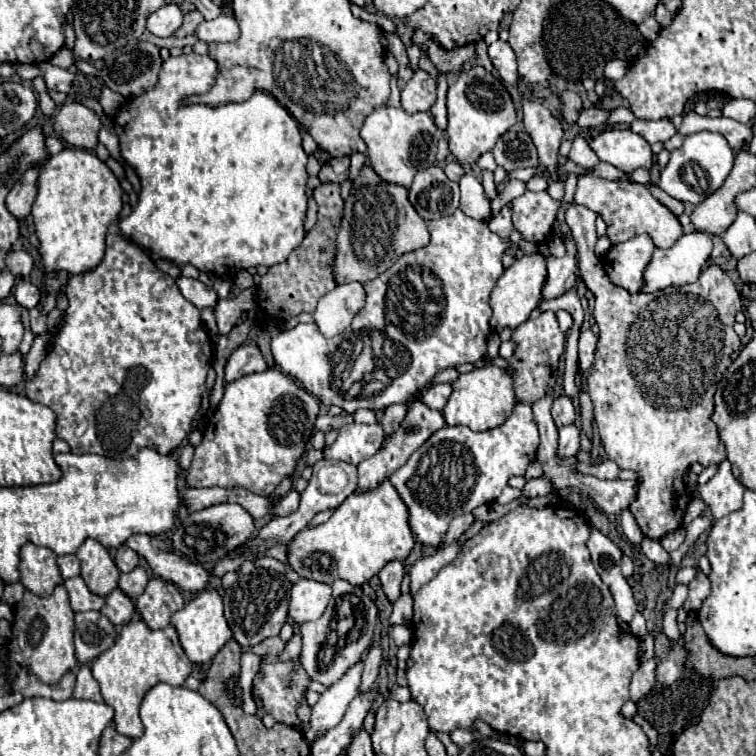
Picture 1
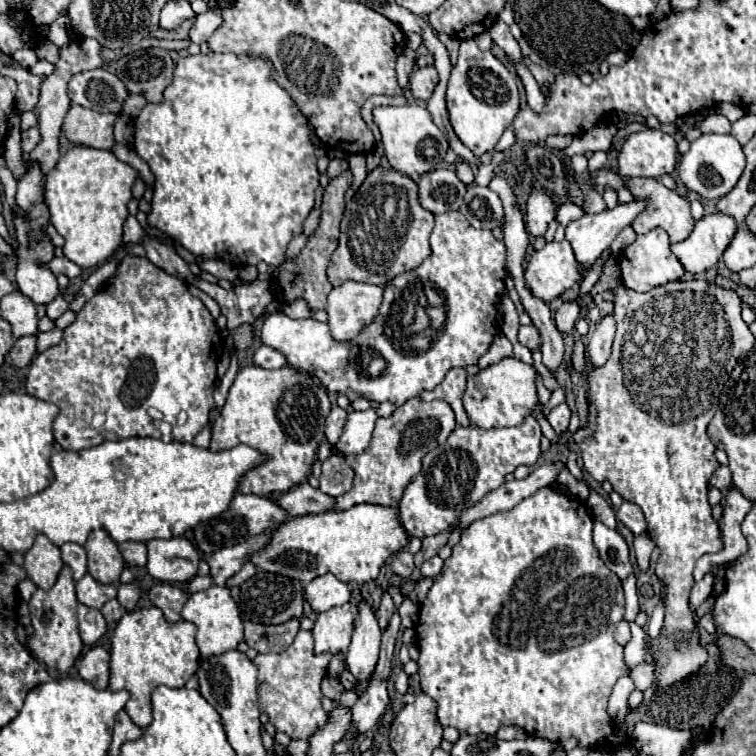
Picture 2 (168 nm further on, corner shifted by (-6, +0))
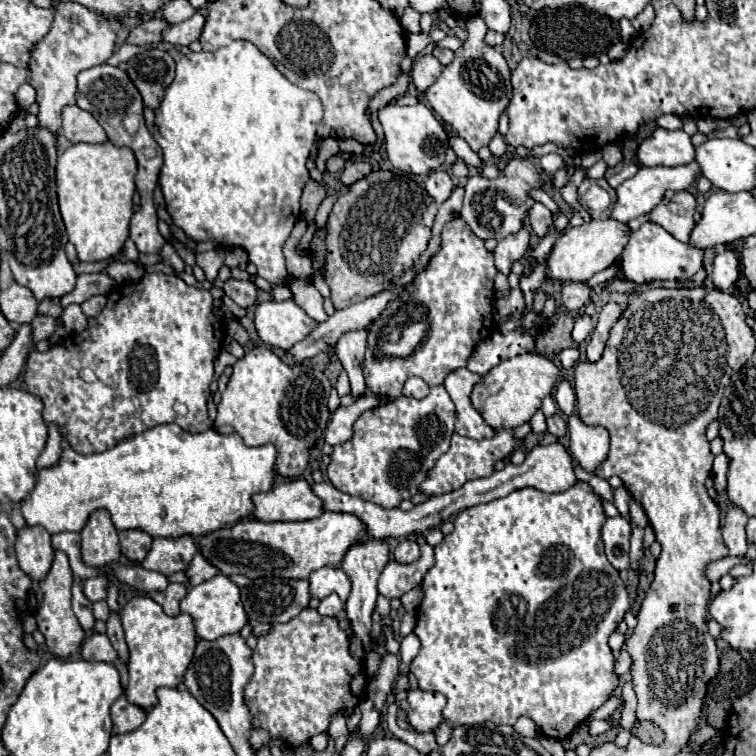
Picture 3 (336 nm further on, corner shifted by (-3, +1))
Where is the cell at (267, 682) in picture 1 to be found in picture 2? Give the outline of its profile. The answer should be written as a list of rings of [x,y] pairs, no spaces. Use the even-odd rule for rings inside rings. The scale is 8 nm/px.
[[[299,631],[295,641],[287,647],[287,651],[279,653],[279,655],[257,655],[255,657],[255,667],[259,669],[259,675],[257,675],[257,697],[259,697],[259,709],[263,713],[269,715],[269,719],[273,721],[275,729],[277,731],[283,731],[287,733],[291,739],[309,739],[313,735],[315,729],[319,729],[325,721],[327,721],[327,713],[323,711],[321,707],[321,679],[327,671],[327,665],[329,665],[329,659],[331,655],[325,653],[325,655],[315,655],[313,653],[313,637],[309,631]]]

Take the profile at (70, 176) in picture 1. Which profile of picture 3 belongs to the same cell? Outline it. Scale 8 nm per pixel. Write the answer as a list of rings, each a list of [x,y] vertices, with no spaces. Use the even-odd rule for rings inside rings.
[[[72,144],[58,156],[56,184],[58,204],[68,230],[68,238],[74,244],[82,262],[96,262],[116,256],[126,238],[128,224],[134,214],[132,196],[136,176],[136,158],[130,148],[102,144]]]

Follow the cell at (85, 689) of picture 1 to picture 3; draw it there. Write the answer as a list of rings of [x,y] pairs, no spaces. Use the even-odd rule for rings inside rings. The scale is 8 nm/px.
[[[94,632],[82,644],[82,658],[84,660],[96,660],[96,662],[114,662],[118,658],[118,654],[112,648],[112,644],[110,644],[106,634]]]

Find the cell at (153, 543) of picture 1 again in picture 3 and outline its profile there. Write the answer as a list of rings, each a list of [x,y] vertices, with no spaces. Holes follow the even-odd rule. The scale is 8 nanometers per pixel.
[[[180,536],[180,538],[154,538],[152,548],[148,556],[144,558],[142,566],[146,570],[156,570],[164,576],[170,576],[174,572],[182,572],[192,556],[198,552],[192,536]]]

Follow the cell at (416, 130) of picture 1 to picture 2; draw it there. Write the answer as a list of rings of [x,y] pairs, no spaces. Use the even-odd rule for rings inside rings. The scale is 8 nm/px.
[[[403,105],[403,107],[375,107],[373,109],[373,123],[381,131],[381,143],[385,149],[385,157],[389,165],[411,177],[413,181],[419,181],[419,177],[431,169],[437,169],[447,153],[447,139],[437,129],[437,125],[431,119],[431,113],[425,105]]]

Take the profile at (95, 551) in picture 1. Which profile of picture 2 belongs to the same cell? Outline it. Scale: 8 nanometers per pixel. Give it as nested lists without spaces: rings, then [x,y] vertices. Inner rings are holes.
[[[91,531],[87,543],[87,569],[95,581],[101,581],[103,585],[117,585],[119,575],[123,571],[123,557],[117,549],[117,543],[103,531]]]

